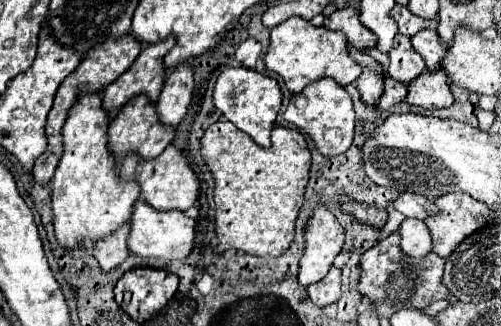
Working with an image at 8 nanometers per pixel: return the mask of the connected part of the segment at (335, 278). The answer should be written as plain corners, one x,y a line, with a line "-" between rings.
333,266
321,282
307,288
307,294
309,294
311,302
319,308
325,308
325,306
337,302
341,298
341,270

